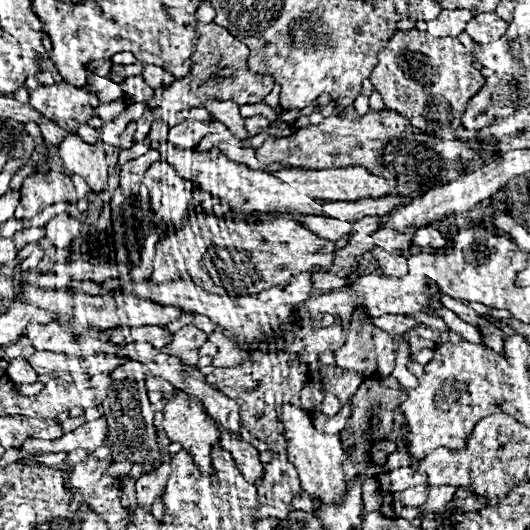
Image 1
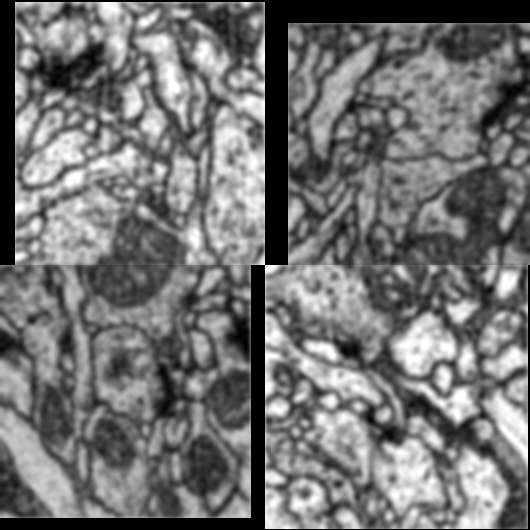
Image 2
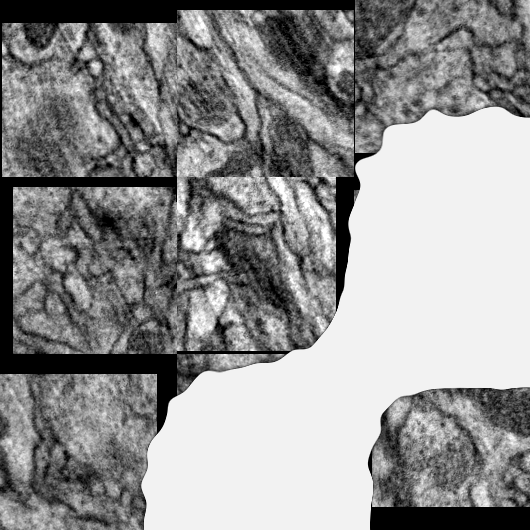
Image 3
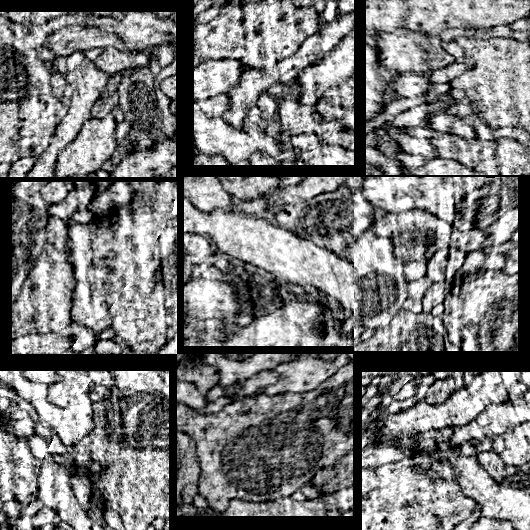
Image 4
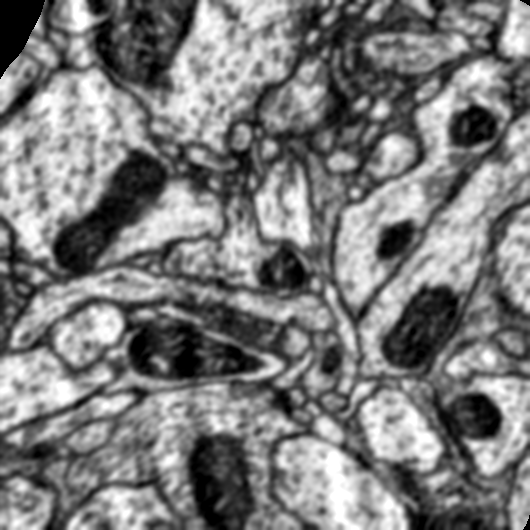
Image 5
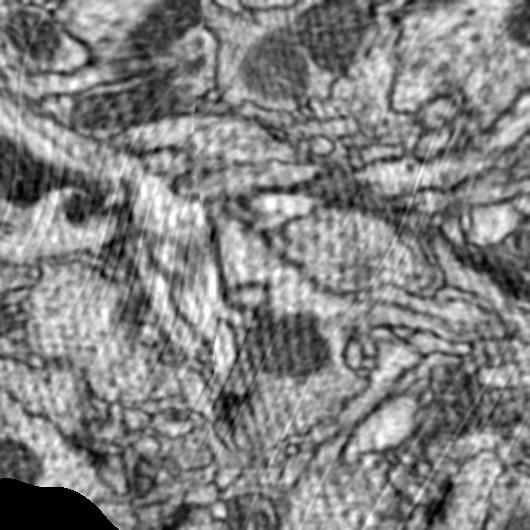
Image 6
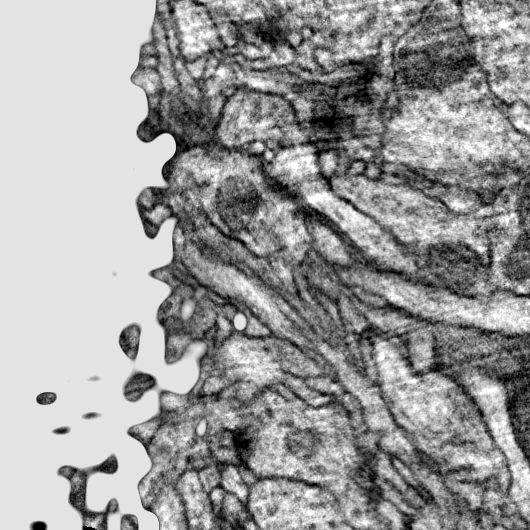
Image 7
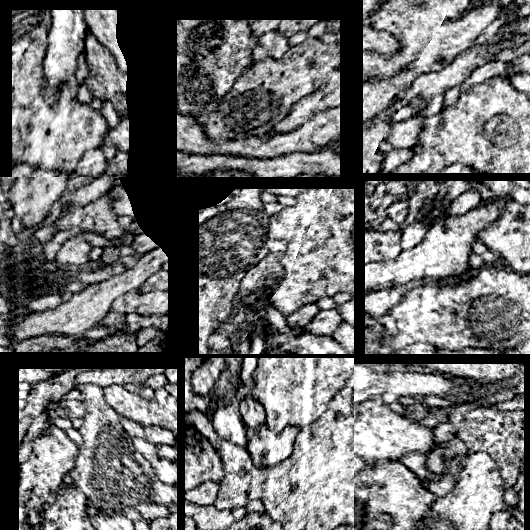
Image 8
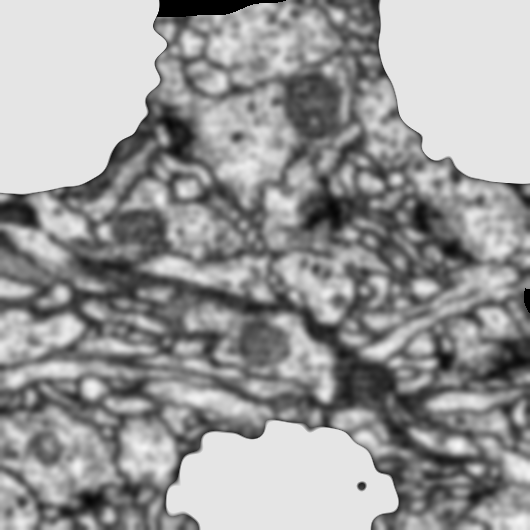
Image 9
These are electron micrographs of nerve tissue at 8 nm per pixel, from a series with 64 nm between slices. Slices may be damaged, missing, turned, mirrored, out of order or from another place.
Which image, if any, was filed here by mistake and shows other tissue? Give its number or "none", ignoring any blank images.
5

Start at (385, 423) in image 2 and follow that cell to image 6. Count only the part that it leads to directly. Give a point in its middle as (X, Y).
(150, 334)

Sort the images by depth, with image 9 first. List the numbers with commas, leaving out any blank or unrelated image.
9, 7, 8, 1, 3, 6, 4, 2

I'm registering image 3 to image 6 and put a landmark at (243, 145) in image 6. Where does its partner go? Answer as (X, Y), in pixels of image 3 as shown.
(140, 87)

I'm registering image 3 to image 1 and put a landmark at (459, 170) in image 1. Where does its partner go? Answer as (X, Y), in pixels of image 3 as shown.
(284, 122)

